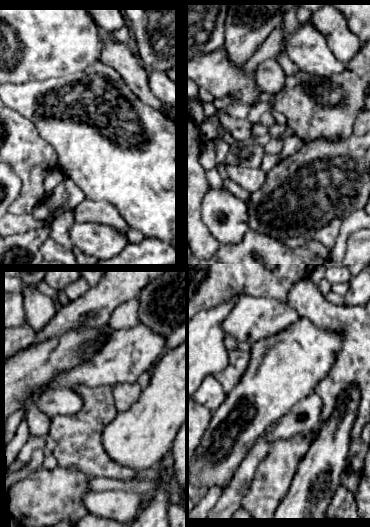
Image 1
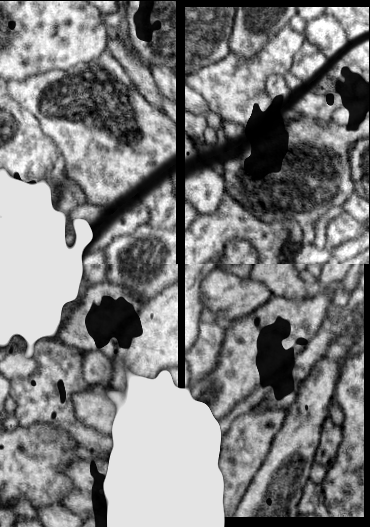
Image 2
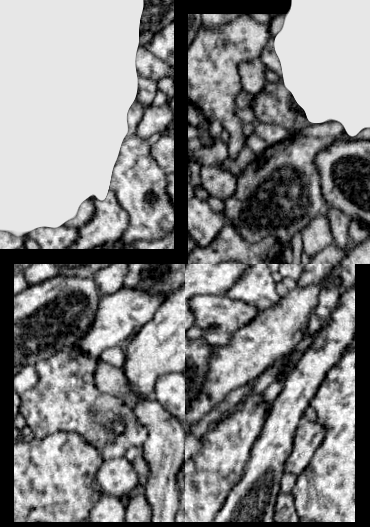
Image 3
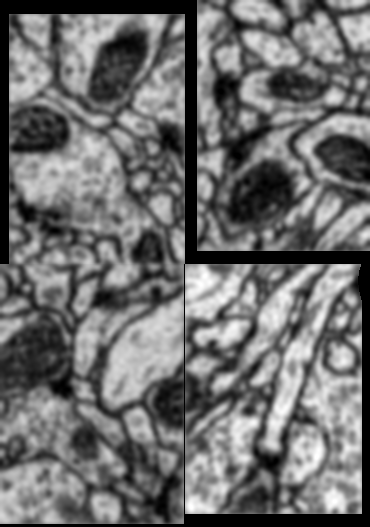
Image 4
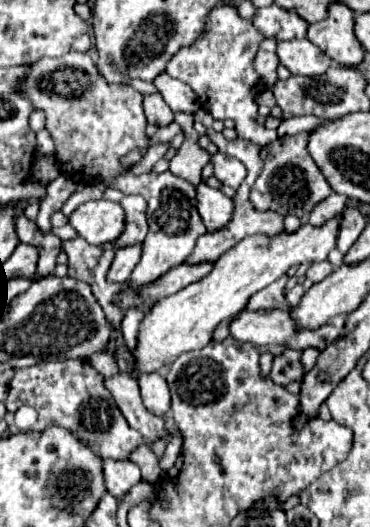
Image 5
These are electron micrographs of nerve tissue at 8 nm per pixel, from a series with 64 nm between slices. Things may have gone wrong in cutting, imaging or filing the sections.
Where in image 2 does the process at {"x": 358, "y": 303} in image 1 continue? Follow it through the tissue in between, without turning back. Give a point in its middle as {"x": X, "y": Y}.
{"x": 337, "y": 266}

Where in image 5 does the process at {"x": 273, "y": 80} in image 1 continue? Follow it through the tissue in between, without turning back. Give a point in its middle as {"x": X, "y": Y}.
{"x": 266, "y": 61}

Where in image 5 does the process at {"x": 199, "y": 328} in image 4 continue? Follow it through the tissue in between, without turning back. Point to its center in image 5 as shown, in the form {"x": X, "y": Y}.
{"x": 276, "y": 327}

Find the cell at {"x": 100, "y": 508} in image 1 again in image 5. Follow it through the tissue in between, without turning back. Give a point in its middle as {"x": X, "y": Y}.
{"x": 120, "y": 476}

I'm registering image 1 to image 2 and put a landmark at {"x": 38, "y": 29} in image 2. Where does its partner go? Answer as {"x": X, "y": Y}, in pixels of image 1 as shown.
{"x": 35, "y": 41}

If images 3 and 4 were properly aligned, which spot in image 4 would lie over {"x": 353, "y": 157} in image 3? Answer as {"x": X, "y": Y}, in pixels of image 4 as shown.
{"x": 347, "y": 136}

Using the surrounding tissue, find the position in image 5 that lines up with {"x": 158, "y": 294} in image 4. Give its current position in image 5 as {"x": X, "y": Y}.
{"x": 191, "y": 270}

